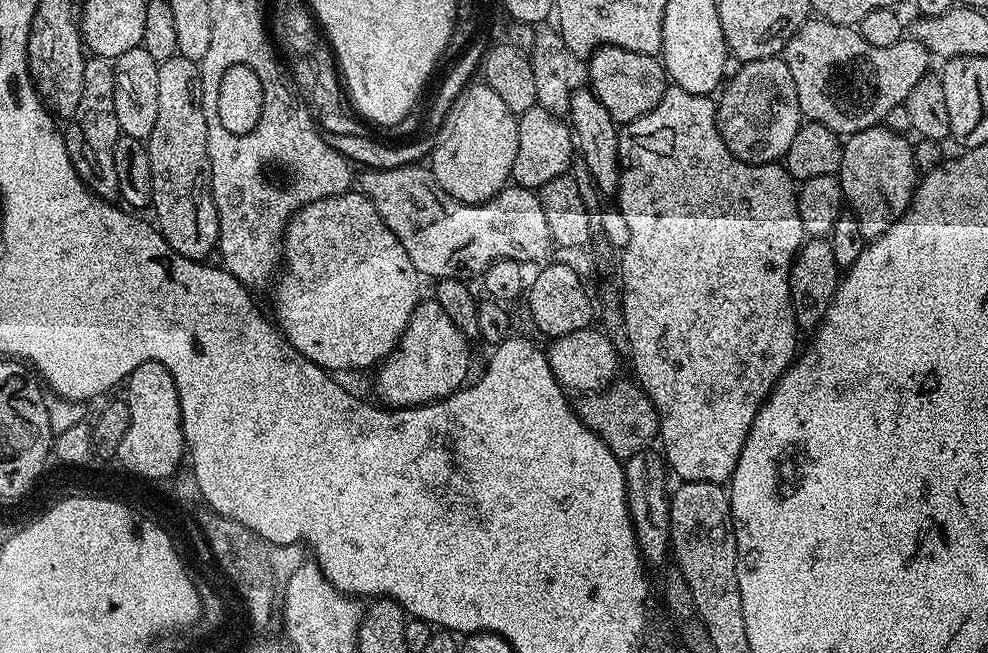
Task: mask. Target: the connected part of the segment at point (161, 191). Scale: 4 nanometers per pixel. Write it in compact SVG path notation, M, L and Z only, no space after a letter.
M179 54L159 61L158 119L147 138L150 174L152 175L151 211L156 211L155 223L166 242L178 254L191 260L203 261L213 255L220 239L220 223L212 197L212 171L206 142L206 118L200 105L202 78L199 63Z

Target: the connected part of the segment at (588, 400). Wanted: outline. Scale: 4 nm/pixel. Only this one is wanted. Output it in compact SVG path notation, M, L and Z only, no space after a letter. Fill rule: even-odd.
M620 378L598 392L587 393L581 399L584 401L578 404L578 415L584 425L601 436L621 462L639 452L649 451L660 434L660 416L656 413L654 402L639 384L628 380Z

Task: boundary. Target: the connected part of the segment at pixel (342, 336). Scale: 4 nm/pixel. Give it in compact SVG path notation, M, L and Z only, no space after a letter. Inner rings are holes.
M349 190L342 196L322 198L318 202L310 202L309 204L305 204L304 207L299 208L292 215L291 220L288 222L288 228L284 231L282 264L282 271L275 281L275 284L277 283L275 323L278 325L280 331L284 333L285 338L299 352L306 358L313 360L318 367L333 374L352 372L355 368L375 369L377 365L396 349L396 345L399 344L402 334L410 322L410 314L414 314L417 304L422 299L422 293L420 293L422 277L416 271L414 262L410 262L410 254L406 254L406 250L402 250L402 242L398 242L398 238L394 238L394 234L388 229L386 222L382 222L382 218L378 214L376 207L359 190Z

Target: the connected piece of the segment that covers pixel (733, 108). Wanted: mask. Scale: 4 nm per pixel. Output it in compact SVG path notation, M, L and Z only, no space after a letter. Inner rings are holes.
M780 56L744 62L738 74L729 79L719 93L716 125L728 149L747 164L779 161L790 142L794 142L801 123L798 90L790 75L790 66Z

